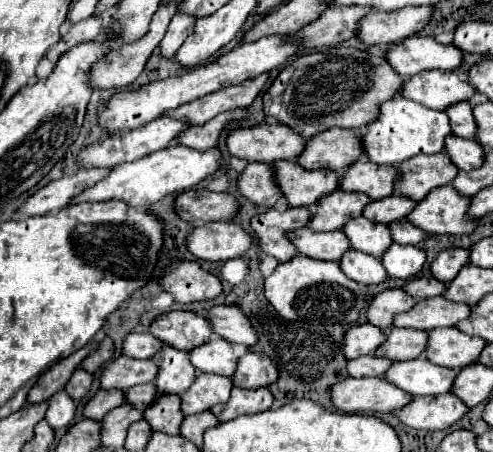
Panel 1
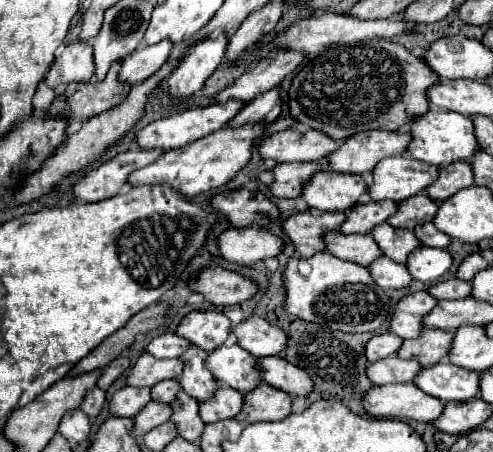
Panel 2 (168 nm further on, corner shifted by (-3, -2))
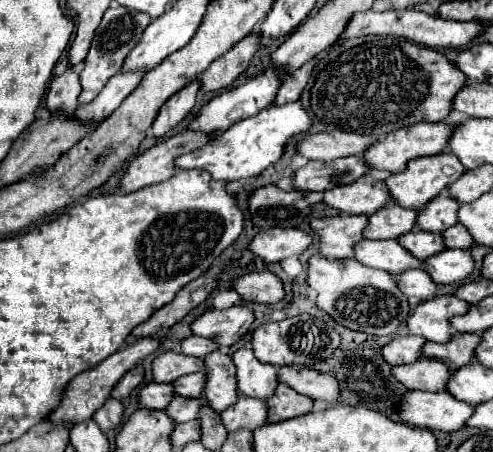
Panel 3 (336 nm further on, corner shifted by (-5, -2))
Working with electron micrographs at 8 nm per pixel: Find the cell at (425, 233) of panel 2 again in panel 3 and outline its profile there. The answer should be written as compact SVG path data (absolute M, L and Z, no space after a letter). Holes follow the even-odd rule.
M457 223L455 227L443 231L443 237L445 237L449 249L471 249L471 245L475 243L471 233L461 223Z

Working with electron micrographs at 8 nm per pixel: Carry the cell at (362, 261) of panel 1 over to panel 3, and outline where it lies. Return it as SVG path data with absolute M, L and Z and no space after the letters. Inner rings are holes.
M411 269L407 273L397 275L399 289L403 289L403 295L427 301L437 295L437 283L423 271L423 269Z

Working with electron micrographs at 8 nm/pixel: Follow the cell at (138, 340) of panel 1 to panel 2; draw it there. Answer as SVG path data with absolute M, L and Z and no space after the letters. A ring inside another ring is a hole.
M163 333L151 339L151 343L145 347L145 353L157 357L157 359L171 359L179 357L189 347L189 341L181 339L175 333Z

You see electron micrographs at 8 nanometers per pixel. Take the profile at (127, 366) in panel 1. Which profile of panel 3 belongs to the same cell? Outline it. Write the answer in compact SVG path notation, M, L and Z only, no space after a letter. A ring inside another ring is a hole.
M167 351L153 361L153 381L157 383L173 383L183 375L197 373L197 371L205 371L205 361L183 353Z

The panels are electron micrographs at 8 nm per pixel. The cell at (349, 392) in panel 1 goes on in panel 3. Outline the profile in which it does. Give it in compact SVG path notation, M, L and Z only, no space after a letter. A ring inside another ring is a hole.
M411 391L405 399L403 399L403 405L401 405L401 411L399 411L401 419L409 425L415 425L415 427L427 427L431 431L459 431L461 427L467 425L467 419L473 415L473 407L455 399L451 393L443 391L443 393L425 393L425 391Z

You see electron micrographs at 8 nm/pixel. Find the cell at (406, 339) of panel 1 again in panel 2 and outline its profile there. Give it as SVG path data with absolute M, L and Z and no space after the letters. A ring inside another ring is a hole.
M423 329L417 339L403 341L397 355L403 359L415 359L423 367L429 367L429 365L439 363L447 355L451 339L453 339L451 331Z

